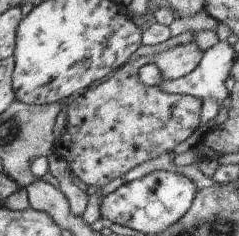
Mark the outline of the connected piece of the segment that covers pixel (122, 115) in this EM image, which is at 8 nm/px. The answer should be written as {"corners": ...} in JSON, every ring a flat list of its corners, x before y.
{"corners":[[195,42,186,43,164,52,158,52,158,54,142,56,128,62,104,83,92,84,92,88,82,90,67,108,64,132,55,136,54,156,64,160,64,164,68,165,69,170,80,179,80,182,100,188,113,178,128,172,130,168,151,158,156,158,164,152,171,152,174,146,184,142,198,128,201,102,197,98,182,93,162,92,159,87,147,88,138,80,138,70,144,64,154,64,160,78,164,81,179,79,196,68,202,55,203,52]]}

